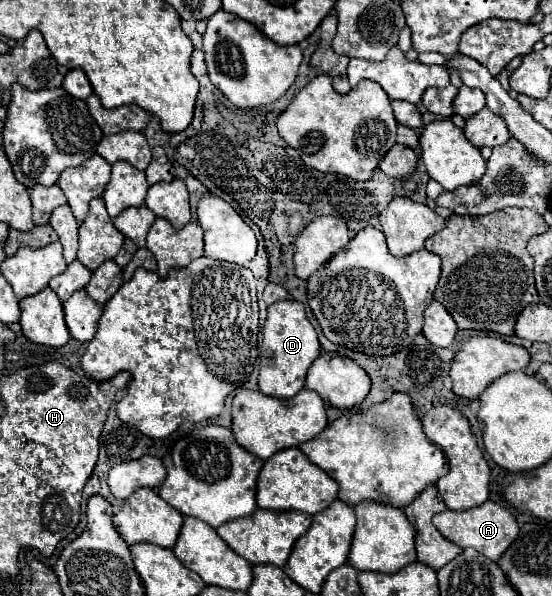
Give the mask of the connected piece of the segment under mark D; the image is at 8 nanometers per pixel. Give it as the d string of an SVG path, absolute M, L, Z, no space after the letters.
M285 300L267 308L267 320L263 326L261 354L259 354L259 390L275 398L291 398L305 386L305 374L311 362L319 356L321 346L317 332L305 316L305 306L297 300Z

